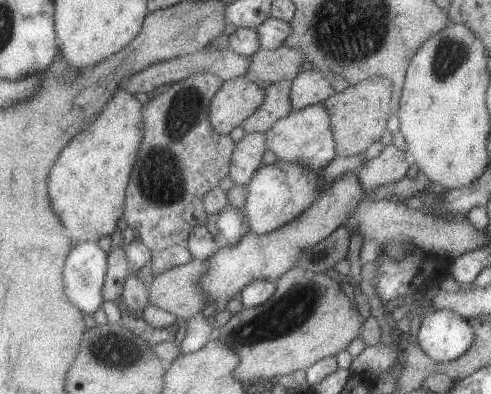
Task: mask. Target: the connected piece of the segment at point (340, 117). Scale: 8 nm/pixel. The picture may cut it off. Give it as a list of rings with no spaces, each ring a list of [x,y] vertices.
[[[371,77],[349,85],[339,93],[328,96],[323,104],[330,118],[336,154],[344,157],[364,153],[370,144],[378,141],[386,129],[387,118],[393,113],[389,108],[391,81],[387,77]]]

